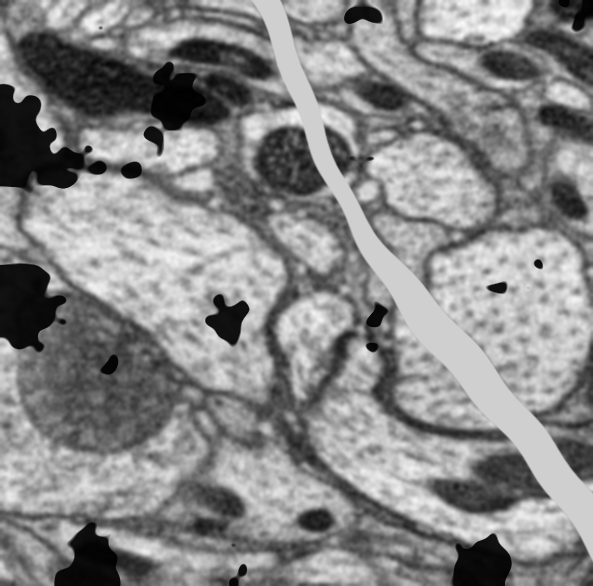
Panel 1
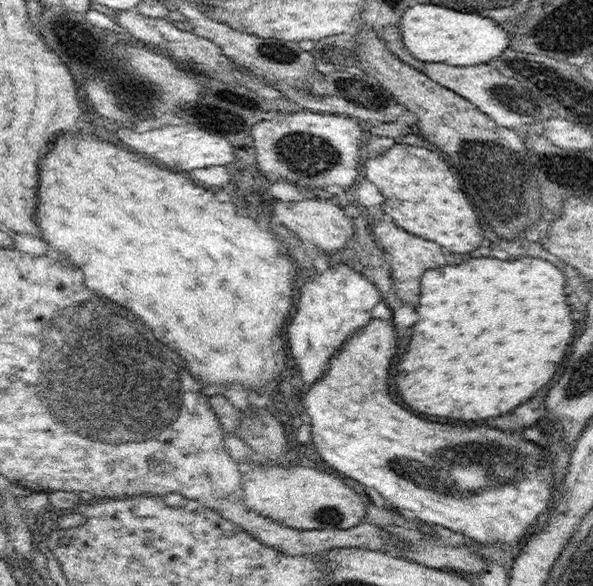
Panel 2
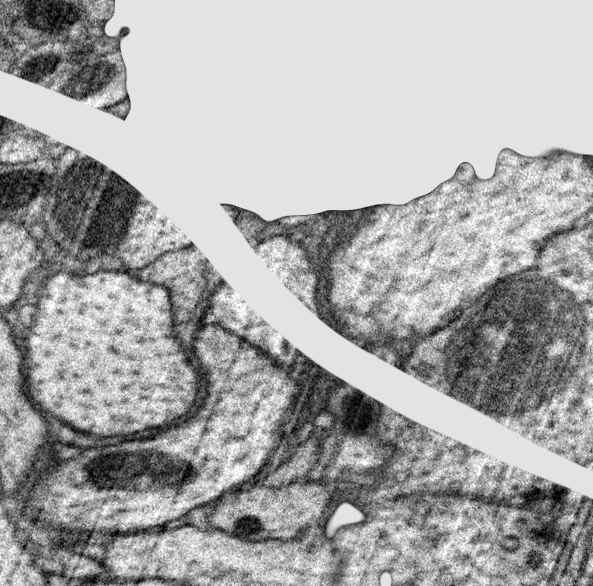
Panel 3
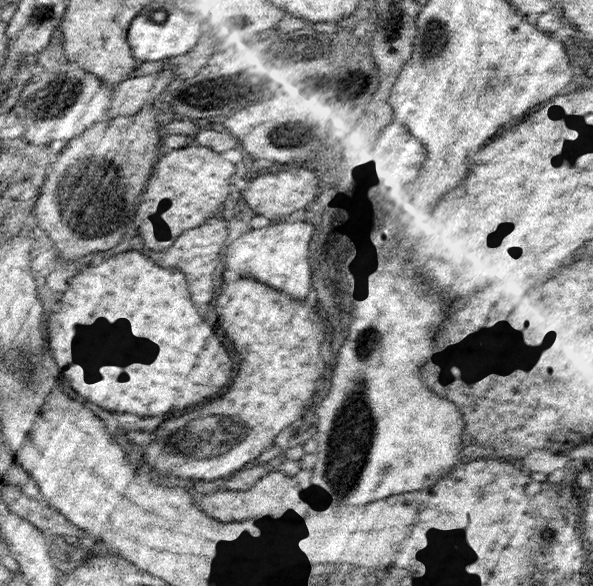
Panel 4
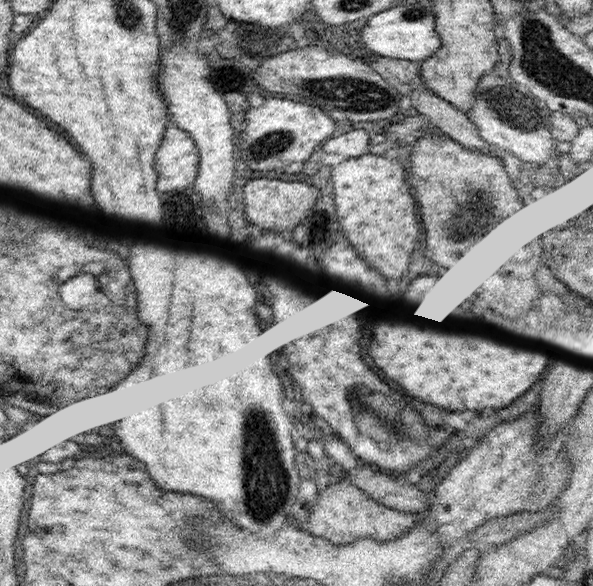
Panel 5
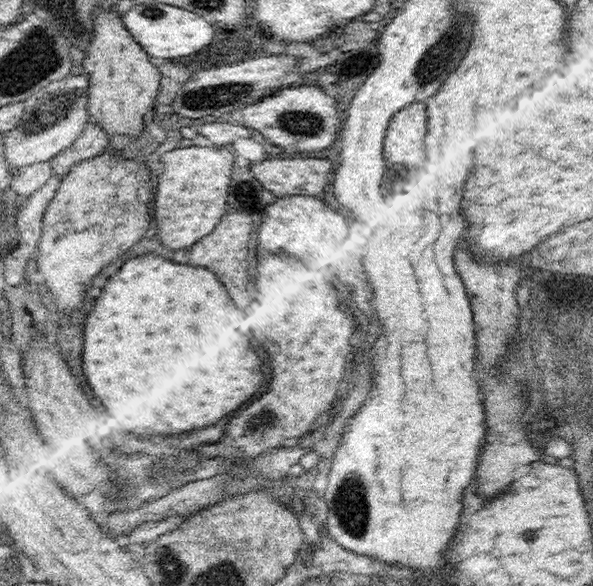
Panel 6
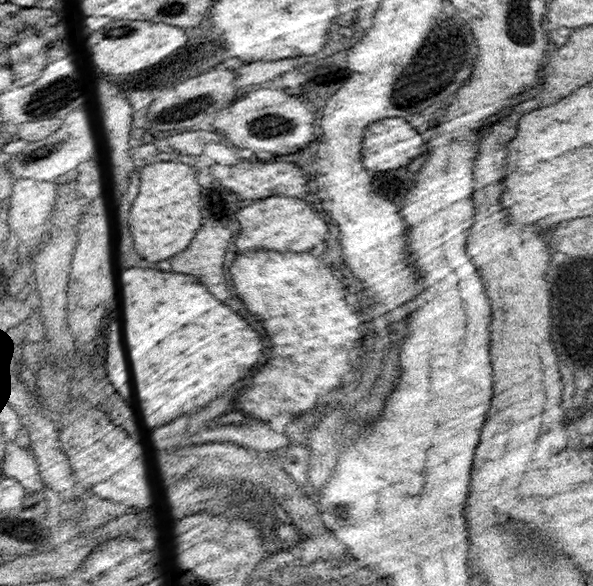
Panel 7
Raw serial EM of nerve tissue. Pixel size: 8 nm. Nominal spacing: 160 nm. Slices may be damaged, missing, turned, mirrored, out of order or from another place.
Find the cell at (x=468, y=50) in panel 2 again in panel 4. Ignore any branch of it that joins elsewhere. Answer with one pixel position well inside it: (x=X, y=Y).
(x=158, y=32)

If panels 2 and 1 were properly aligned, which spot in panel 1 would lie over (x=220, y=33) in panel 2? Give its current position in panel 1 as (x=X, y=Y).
(x=207, y=8)

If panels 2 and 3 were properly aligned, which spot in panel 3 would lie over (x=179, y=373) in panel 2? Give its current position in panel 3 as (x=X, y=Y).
(x=437, y=349)

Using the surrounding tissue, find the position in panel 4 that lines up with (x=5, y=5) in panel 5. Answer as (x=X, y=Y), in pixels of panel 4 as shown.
(x=574, y=1)

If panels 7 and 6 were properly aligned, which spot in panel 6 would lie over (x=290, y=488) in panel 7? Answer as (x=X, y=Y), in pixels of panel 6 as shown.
(x=311, y=497)

